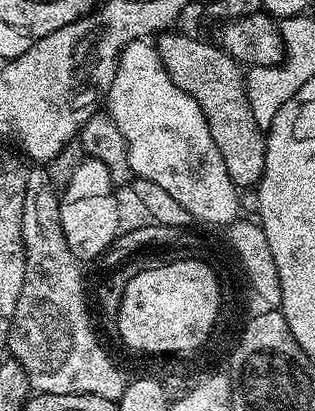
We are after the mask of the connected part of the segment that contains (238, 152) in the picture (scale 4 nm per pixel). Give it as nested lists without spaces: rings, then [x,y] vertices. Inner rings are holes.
[[[179,30],[165,31],[155,41],[156,52],[170,74],[177,88],[190,94],[204,115],[204,121],[210,126],[210,138],[226,162],[226,177],[240,188],[255,189],[264,177],[266,162],[266,132],[254,122],[254,110],[250,110],[246,76],[241,65],[215,43],[195,40],[192,36],[183,36]]]

